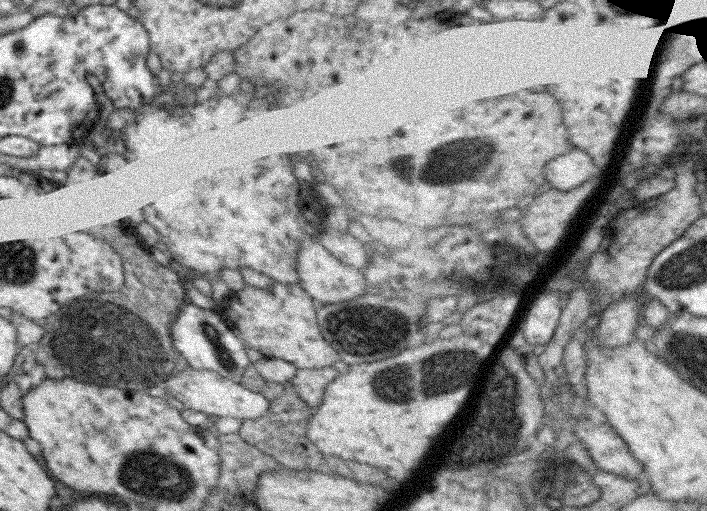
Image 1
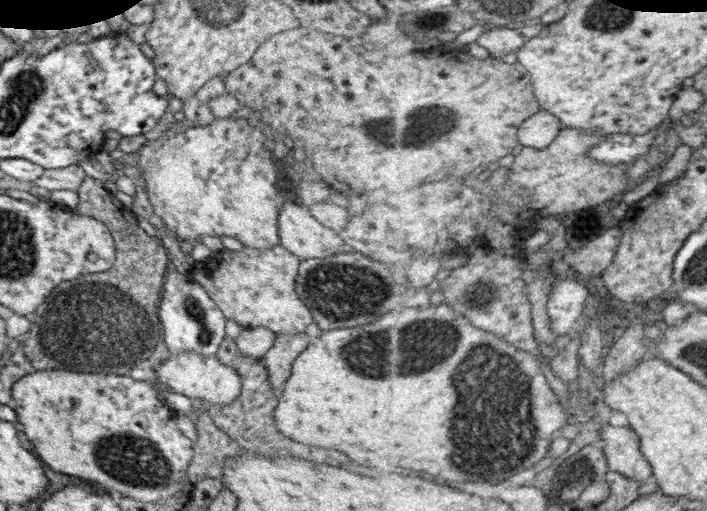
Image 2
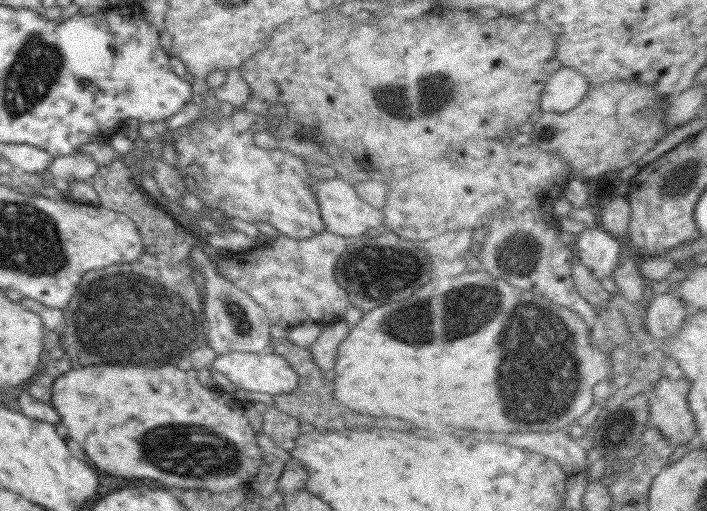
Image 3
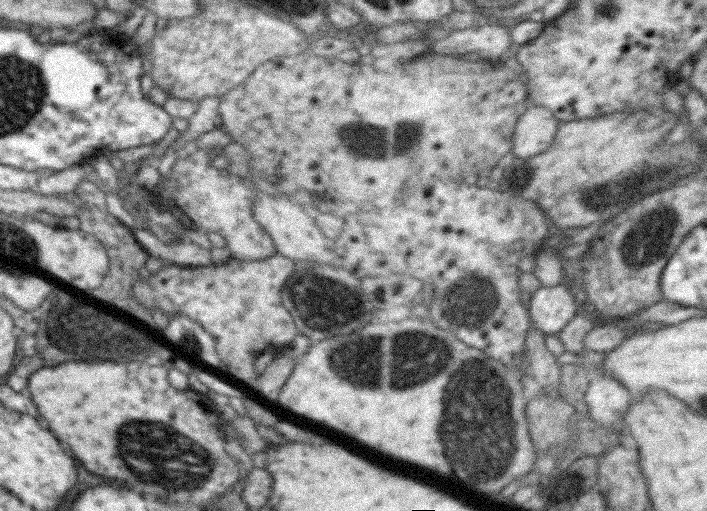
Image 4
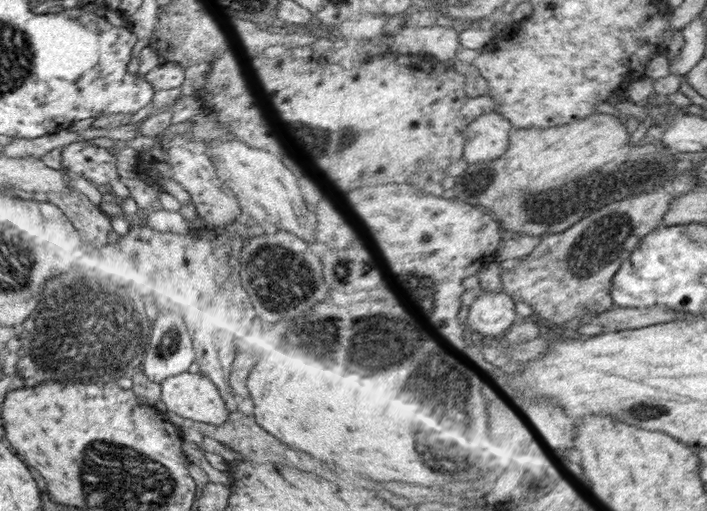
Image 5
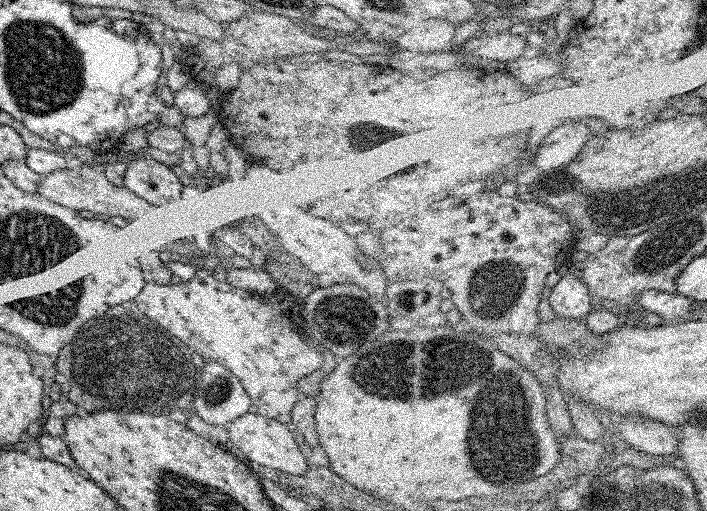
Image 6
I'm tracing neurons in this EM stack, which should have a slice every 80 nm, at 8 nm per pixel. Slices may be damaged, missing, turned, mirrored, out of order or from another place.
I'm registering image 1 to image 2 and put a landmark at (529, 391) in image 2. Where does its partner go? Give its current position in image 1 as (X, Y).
(513, 390)

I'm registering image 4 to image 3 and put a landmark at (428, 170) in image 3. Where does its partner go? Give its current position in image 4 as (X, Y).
(388, 212)

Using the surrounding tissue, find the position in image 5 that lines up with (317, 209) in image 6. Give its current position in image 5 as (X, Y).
(266, 145)

